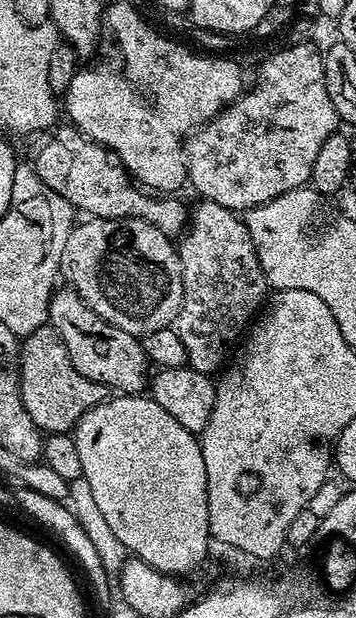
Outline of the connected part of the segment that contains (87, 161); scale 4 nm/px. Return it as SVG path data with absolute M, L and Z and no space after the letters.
M71 124L59 125L54 137L38 150L32 167L49 189L60 194L75 211L95 219L117 220L134 217L156 225L171 238L181 235L189 223L189 209L176 196L161 196L144 191L110 149L83 136Z

